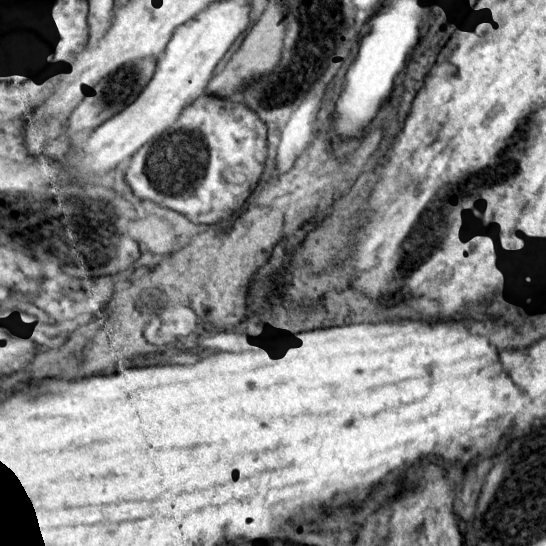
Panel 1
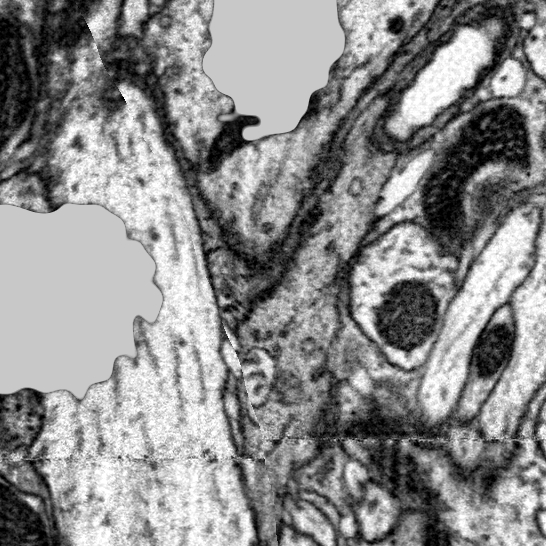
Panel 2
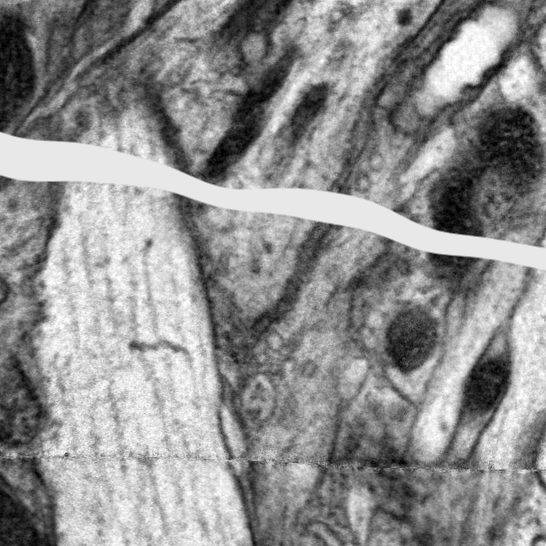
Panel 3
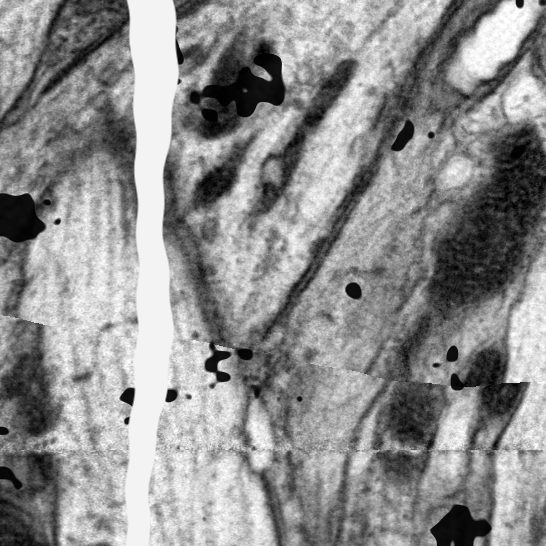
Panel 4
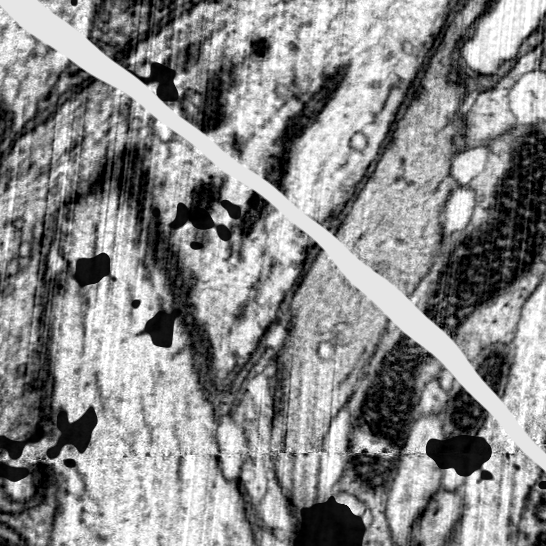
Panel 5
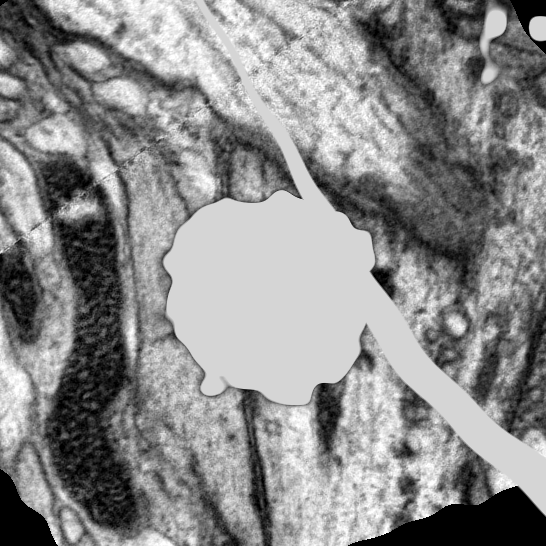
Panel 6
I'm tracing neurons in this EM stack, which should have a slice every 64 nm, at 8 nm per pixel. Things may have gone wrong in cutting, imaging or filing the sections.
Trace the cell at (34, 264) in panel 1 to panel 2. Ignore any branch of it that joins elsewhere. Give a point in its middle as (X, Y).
(378, 515)

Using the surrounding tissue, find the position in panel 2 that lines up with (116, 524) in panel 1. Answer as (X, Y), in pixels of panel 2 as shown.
(94, 516)

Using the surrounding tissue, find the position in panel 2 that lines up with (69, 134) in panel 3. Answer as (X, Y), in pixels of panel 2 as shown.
(68, 161)

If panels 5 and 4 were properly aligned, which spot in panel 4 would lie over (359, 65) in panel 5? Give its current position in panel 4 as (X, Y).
(356, 74)

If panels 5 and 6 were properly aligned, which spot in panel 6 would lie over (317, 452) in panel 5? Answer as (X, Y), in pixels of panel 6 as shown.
(121, 167)

